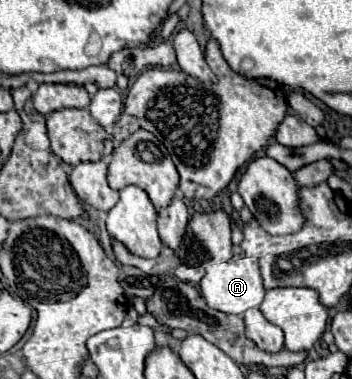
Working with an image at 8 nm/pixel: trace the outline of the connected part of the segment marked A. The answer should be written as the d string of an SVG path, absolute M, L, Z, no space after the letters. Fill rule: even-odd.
M244 256L238 260L228 260L228 262L206 266L206 274L200 280L200 294L204 296L210 308L216 308L226 314L244 314L248 308L260 306L266 290L262 286L258 260Z

